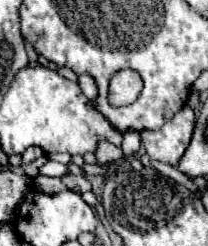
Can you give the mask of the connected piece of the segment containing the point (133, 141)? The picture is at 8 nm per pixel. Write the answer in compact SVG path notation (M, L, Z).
M126 132L124 140L122 140L122 150L124 154L136 154L140 148L140 134L138 132Z

